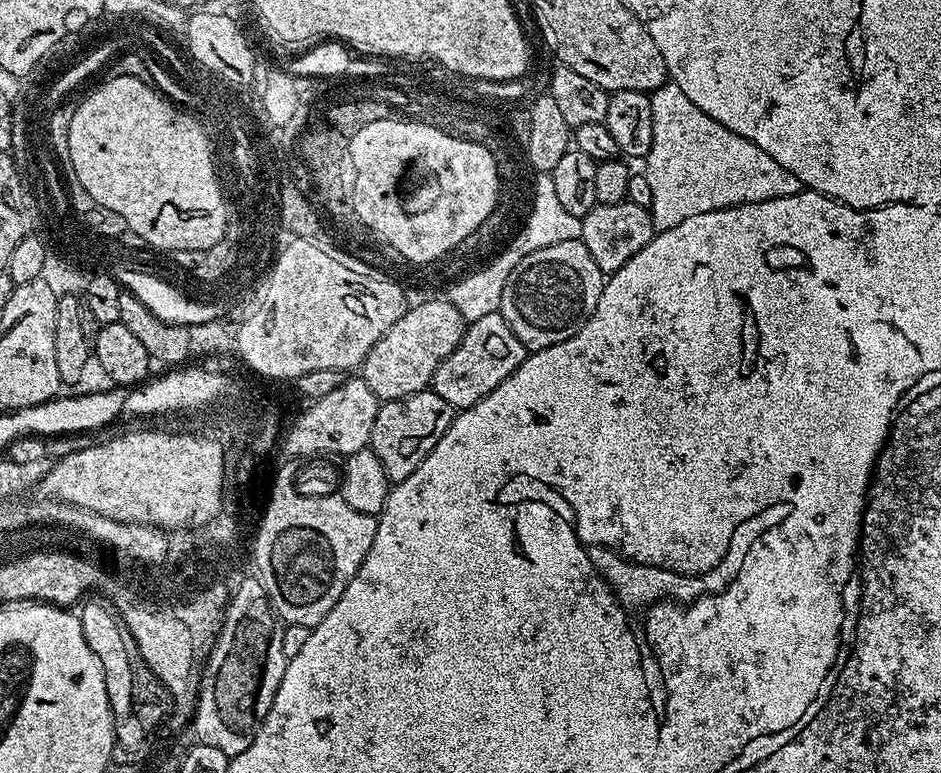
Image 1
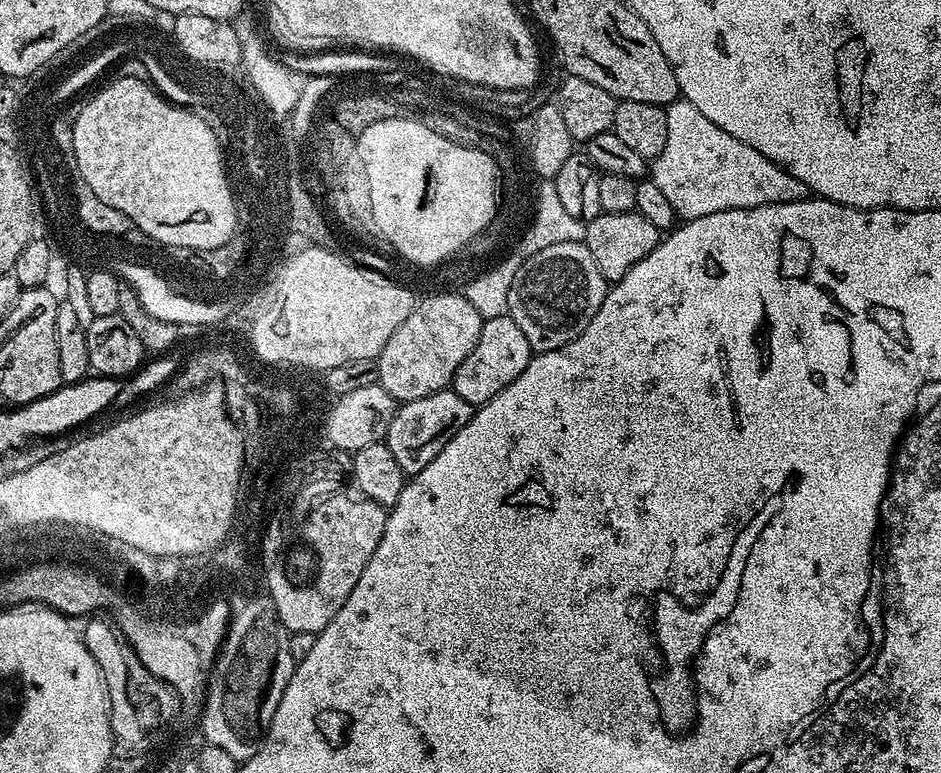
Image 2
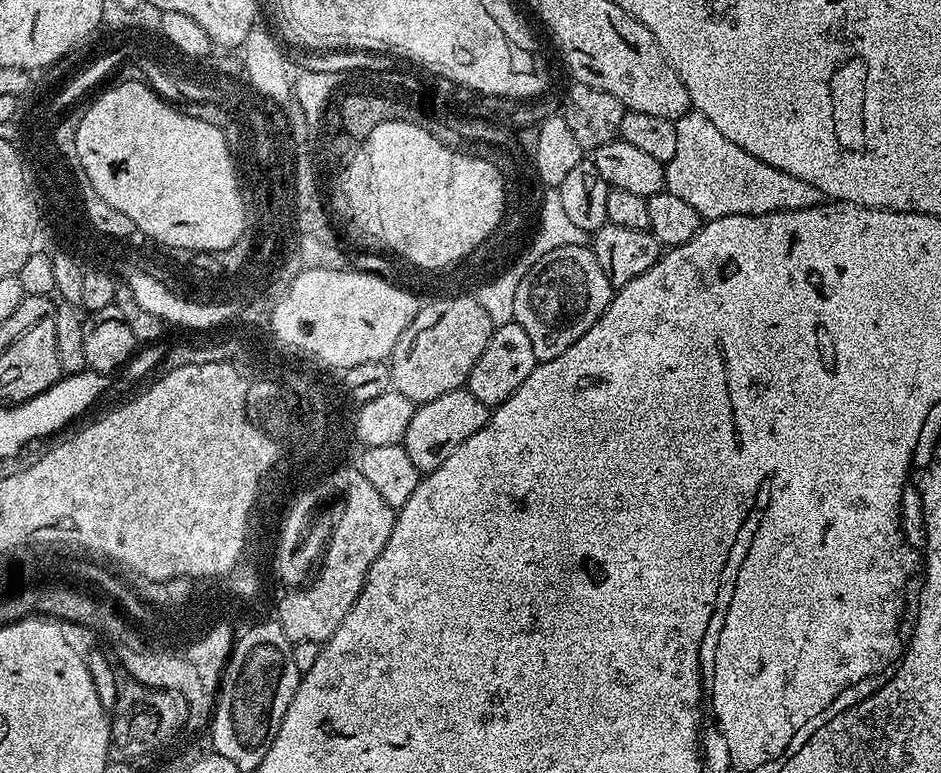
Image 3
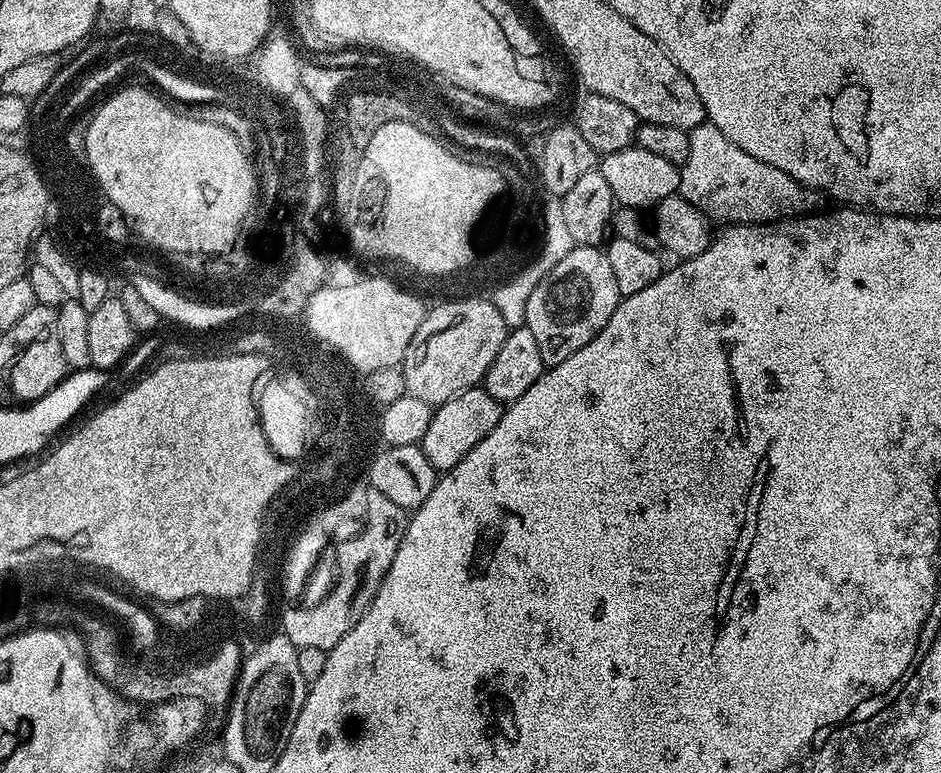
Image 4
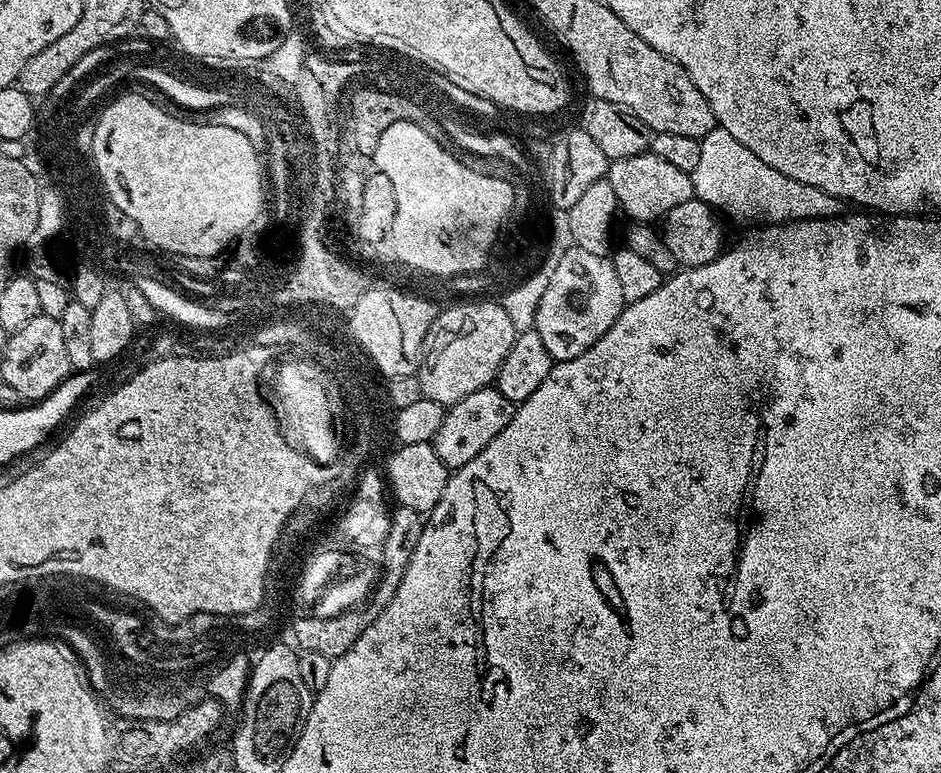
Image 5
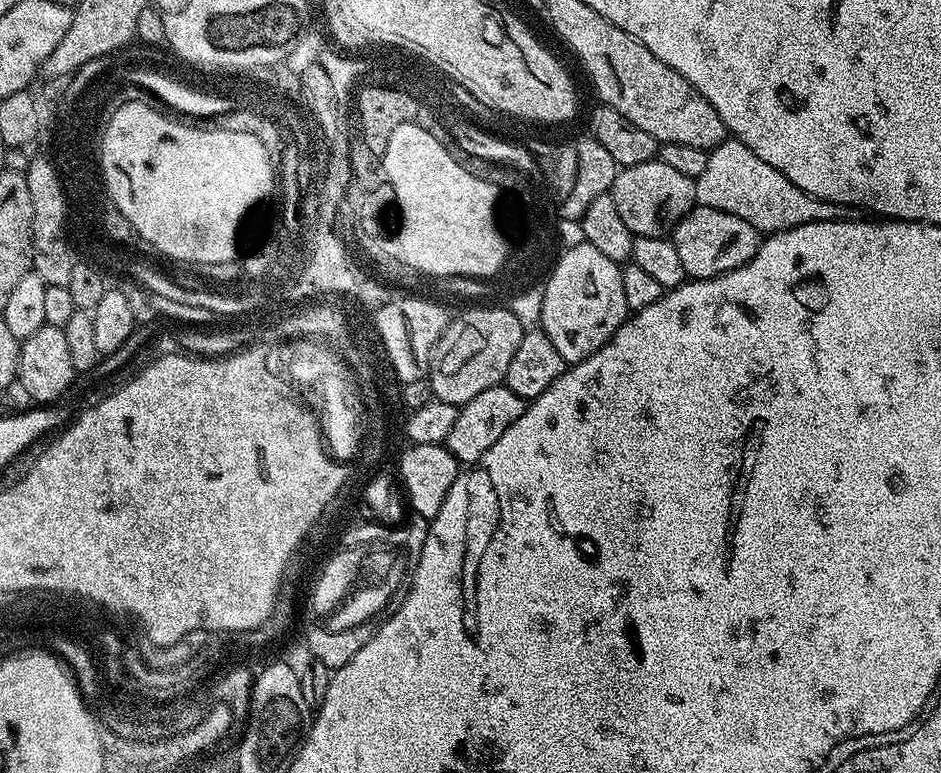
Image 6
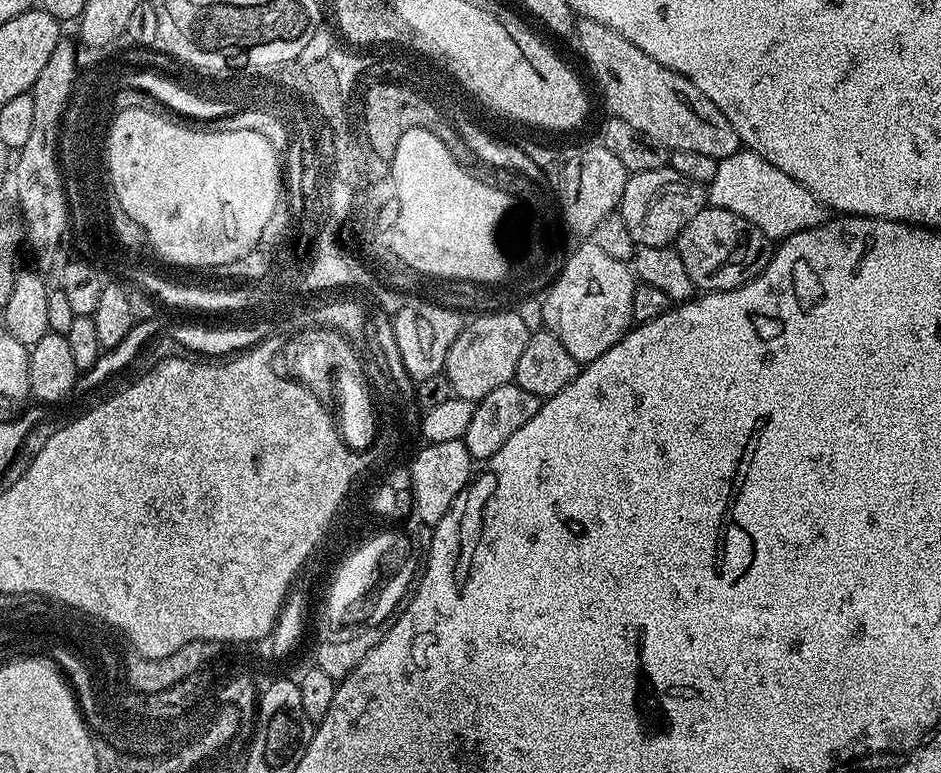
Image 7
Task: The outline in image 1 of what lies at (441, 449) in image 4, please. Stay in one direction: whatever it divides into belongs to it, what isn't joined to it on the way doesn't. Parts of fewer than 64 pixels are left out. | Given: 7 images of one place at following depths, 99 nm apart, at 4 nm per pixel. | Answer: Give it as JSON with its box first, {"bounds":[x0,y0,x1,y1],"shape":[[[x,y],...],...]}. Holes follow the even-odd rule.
{"bounds":[370,390,453,482],"shape":[[[431,390],[381,403],[376,415],[370,447],[378,454],[389,481],[399,482],[410,478],[410,474],[414,474],[414,470],[422,466],[430,450],[434,450],[434,446],[442,442],[446,430],[450,430],[453,415],[452,404]]]}

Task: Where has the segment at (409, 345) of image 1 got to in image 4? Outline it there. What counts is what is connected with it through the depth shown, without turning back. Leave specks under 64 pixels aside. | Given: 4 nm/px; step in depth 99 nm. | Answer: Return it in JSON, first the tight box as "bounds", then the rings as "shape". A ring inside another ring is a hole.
{"bounds":[398,296,509,406],"shape":[[[468,296],[465,300],[448,300],[437,308],[429,307],[414,338],[410,338],[410,346],[406,346],[404,361],[398,366],[404,375],[407,395],[435,406],[468,388],[477,387],[483,381],[486,370],[490,370],[490,362],[494,362],[509,331],[506,322],[502,322],[498,310],[488,298],[479,300],[476,296]]]}

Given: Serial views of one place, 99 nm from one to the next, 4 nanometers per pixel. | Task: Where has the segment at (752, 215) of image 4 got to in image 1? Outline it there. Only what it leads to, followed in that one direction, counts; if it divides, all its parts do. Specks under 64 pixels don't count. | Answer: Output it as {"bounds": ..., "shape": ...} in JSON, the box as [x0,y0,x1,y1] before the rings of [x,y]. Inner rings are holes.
{"bounds":[642,82,802,228],"shape":[[[671,82],[651,93],[654,142],[643,161],[642,174],[650,182],[652,227],[673,228],[694,214],[706,214],[739,204],[757,204],[770,198],[790,198],[802,191],[800,179],[782,162],[774,162],[754,142],[726,130],[710,114],[698,110]]]}

